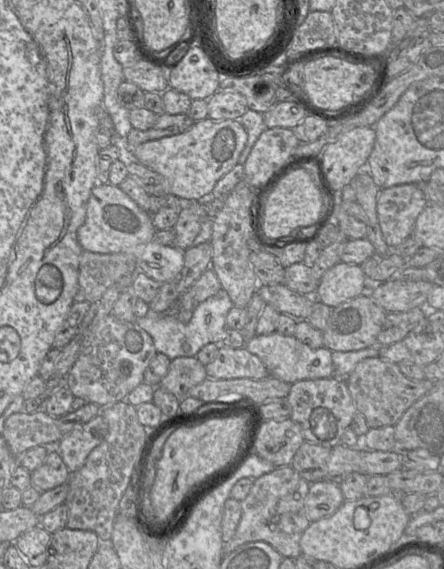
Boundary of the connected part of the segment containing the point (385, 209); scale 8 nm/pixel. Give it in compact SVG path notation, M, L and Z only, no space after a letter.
M401 184L380 190L376 212L384 241L390 249L412 234L417 217L427 205L418 184Z

